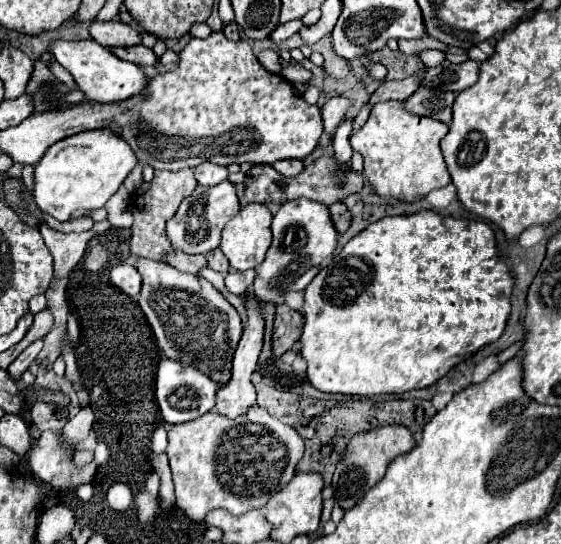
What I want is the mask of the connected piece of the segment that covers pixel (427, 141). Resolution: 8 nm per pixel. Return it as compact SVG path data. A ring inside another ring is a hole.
M387 100L371 108L367 122L351 134L349 142L351 148L363 156L363 174L373 192L409 204L415 196L427 196L431 190L443 188L451 182L439 148L439 142L447 132L447 124L407 112L405 100Z

